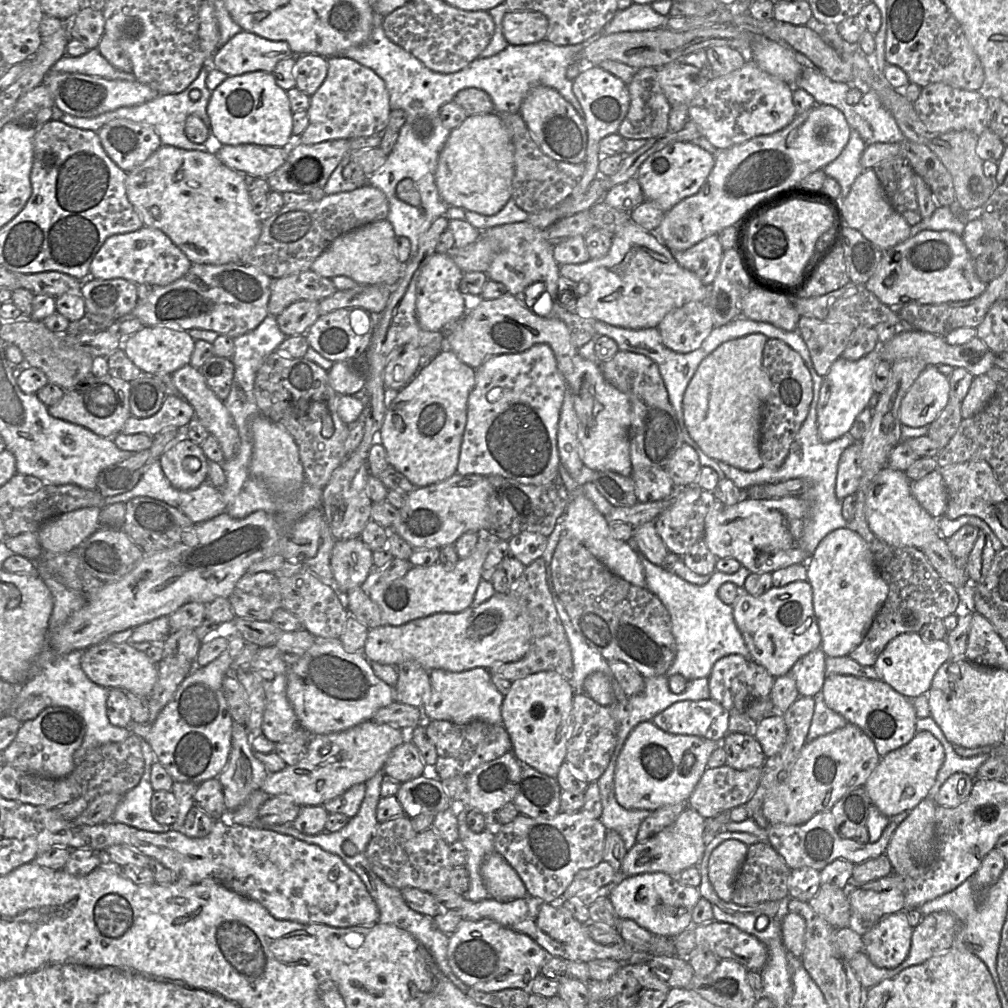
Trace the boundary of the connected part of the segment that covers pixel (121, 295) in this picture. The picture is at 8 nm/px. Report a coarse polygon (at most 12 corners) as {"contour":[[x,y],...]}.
{"contour":[[92,279],[80,294],[86,313],[117,321],[138,302],[125,279]]}

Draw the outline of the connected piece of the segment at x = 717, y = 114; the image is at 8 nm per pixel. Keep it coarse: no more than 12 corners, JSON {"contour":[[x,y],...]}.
{"contour":[[749,59],[710,78],[688,115],[713,146],[772,134],[793,87]]}

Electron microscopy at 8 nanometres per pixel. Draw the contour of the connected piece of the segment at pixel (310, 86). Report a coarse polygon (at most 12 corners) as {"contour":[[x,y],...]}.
{"contour":[[294,56],[296,88],[311,96],[327,76],[327,58]]}

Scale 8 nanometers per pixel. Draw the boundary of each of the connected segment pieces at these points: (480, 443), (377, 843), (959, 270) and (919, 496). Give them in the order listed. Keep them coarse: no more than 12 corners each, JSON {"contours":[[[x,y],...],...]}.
{"contours":[[[548,344],[489,357],[457,473],[559,474],[567,391]],[[402,815],[378,822],[365,855],[386,885],[449,888],[449,846]],[[914,230],[864,286],[891,308],[987,287],[961,236]],[[939,469],[917,481],[911,492],[937,520],[947,510]]]}

